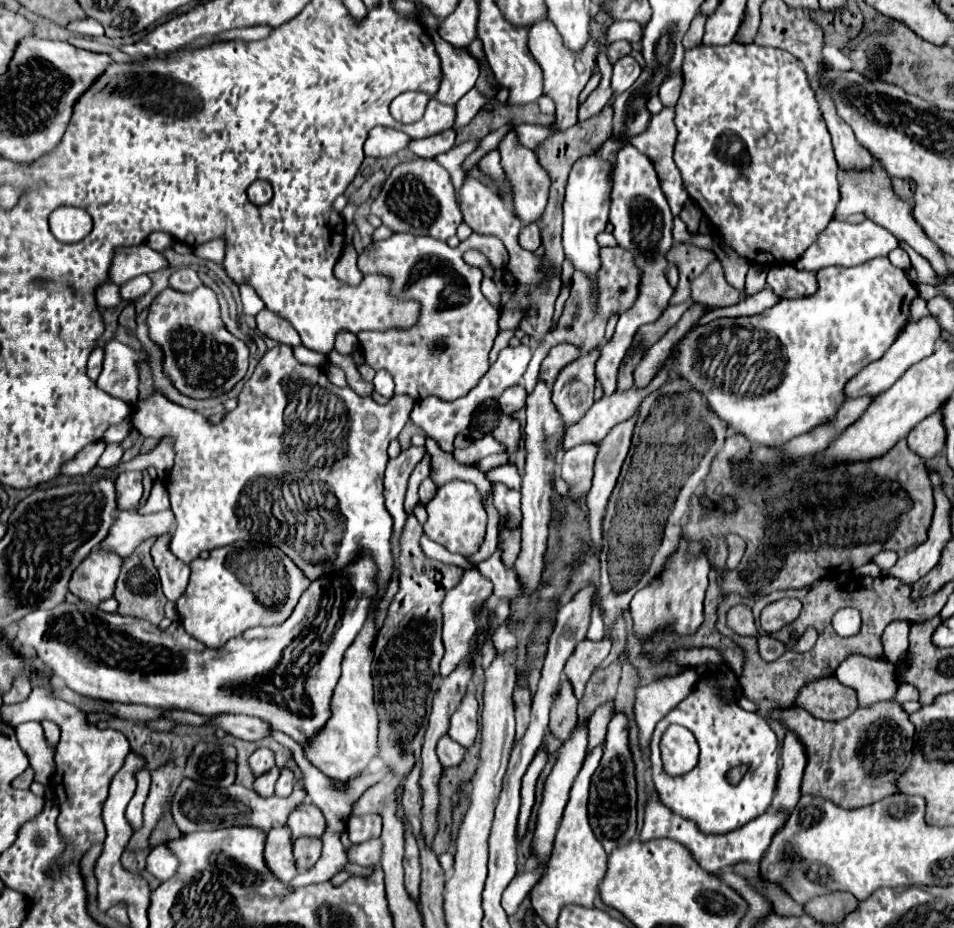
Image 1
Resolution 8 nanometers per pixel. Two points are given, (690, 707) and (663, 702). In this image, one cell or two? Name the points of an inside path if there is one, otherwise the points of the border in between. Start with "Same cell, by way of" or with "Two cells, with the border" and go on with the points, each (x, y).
Two cells, with the border (648, 760), (651, 736), (658, 721), (663, 719), (680, 701), (683, 701), (689, 695), (689, 692), (692, 692), (699, 678)

